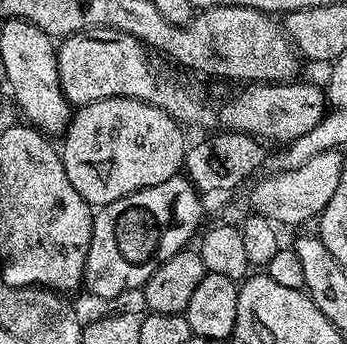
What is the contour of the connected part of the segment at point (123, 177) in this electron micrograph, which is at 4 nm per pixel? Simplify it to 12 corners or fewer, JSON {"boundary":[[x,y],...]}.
{"boundary":[[137,98],[73,113],[66,180],[93,208],[181,173],[185,127]]}

